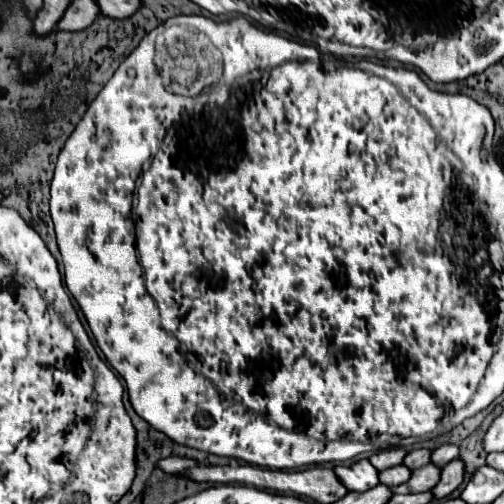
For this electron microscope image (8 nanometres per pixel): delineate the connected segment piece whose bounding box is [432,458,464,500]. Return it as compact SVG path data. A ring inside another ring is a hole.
M456 458L442 468L440 482L432 488L436 500L442 500L448 494L452 494L462 484L462 480L464 480L464 462L460 458Z

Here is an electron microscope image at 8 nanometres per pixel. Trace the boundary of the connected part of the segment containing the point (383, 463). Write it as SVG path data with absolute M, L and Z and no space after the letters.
M392 448L392 450L384 450L384 452L378 452L378 454L370 456L370 462L374 464L376 470L386 470L386 468L402 464L404 456L406 456L404 448Z

